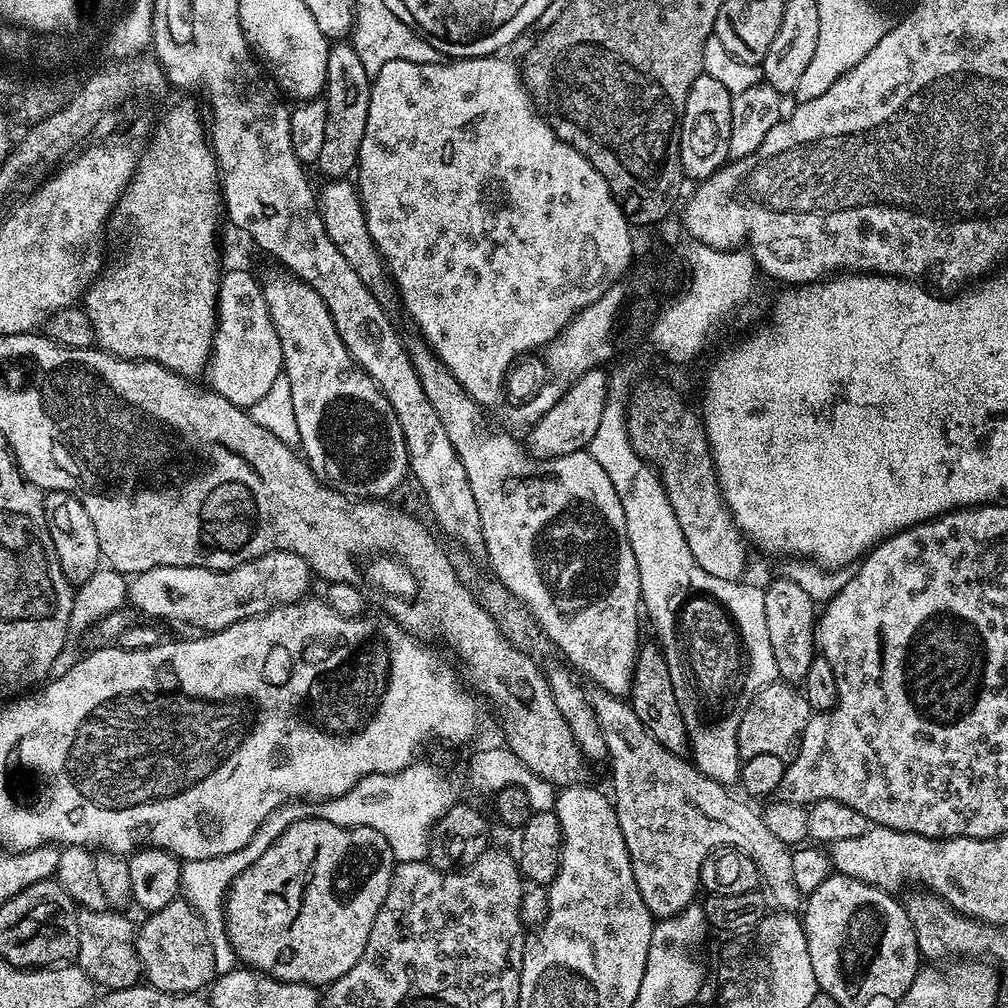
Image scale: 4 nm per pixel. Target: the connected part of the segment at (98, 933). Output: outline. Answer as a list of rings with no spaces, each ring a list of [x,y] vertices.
[[[83,909],[79,916],[77,965],[99,987],[109,991],[135,987],[141,981],[143,973],[143,961],[135,945],[136,926],[124,915],[126,914],[116,910]]]

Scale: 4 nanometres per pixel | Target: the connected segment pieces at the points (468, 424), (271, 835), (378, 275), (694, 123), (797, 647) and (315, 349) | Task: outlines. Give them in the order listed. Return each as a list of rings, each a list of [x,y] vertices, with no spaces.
[[[416,338],[416,341],[413,344],[409,343],[407,345],[408,355],[412,357],[412,365],[414,366],[414,370],[418,374],[418,378],[422,382],[422,390],[426,390],[426,398],[430,398],[430,406],[434,406],[434,411],[438,413],[438,418],[442,418],[442,426],[446,426],[446,434],[450,438],[450,442],[454,446],[454,450],[458,454],[458,458],[462,462],[462,470],[466,470],[466,478],[470,478],[470,491],[474,494],[474,502],[478,502],[478,518],[482,518],[482,538],[484,539],[484,552],[486,553],[486,557],[488,556],[488,560],[492,563],[492,568],[494,571],[495,579],[499,580],[501,584],[505,584],[512,593],[524,603],[525,608],[528,609],[529,612],[532,613],[536,618],[536,623],[540,625],[541,633],[545,637],[548,636],[553,640],[554,643],[560,647],[561,652],[568,656],[569,660],[572,662],[571,667],[573,669],[578,668],[580,671],[585,672],[586,675],[589,676],[593,681],[591,682],[595,687],[601,688],[604,691],[608,691],[612,695],[627,697],[629,695],[631,686],[632,686],[632,671],[634,670],[634,666],[636,665],[636,653],[640,650],[640,645],[642,643],[642,637],[640,637],[640,616],[642,620],[642,612],[641,612],[641,597],[640,597],[640,586],[639,586],[639,572],[638,572],[638,562],[635,561],[634,552],[630,546],[630,540],[627,537],[626,532],[626,519],[622,512],[622,505],[619,502],[619,498],[617,495],[617,491],[614,490],[614,485],[610,482],[610,477],[606,474],[606,470],[602,469],[601,466],[594,460],[588,450],[582,452],[575,452],[574,454],[562,454],[561,456],[549,456],[547,458],[533,458],[531,455],[524,456],[524,452],[526,453],[526,448],[523,443],[520,444],[515,440],[512,436],[507,436],[504,432],[491,432],[490,429],[484,425],[484,416],[482,413],[481,405],[476,403],[474,398],[470,398],[468,396],[468,391],[458,383],[458,381],[454,378],[452,374],[450,374],[448,367],[444,365],[442,361],[440,361],[436,357],[436,353],[432,351],[431,348],[428,347],[427,344],[424,343],[423,339]]]
[[[287,803],[272,810],[262,825],[255,830],[254,837],[240,850],[231,854],[219,855],[216,858],[187,860],[180,867],[181,897],[195,909],[206,926],[211,945],[214,946],[214,962],[218,974],[228,973],[238,964],[238,957],[230,943],[227,920],[224,916],[224,901],[227,899],[227,890],[238,874],[246,871],[254,862],[262,858],[266,850],[289,829],[293,821],[299,819],[300,814],[296,812],[294,807],[296,806]]]
[[[329,179],[318,192],[318,203],[320,206],[320,217],[326,226],[326,234],[330,234],[330,242],[338,246],[342,258],[350,262],[354,274],[366,282],[366,286],[378,298],[378,302],[385,306],[391,305],[391,300],[397,299],[398,293],[393,285],[392,277],[388,275],[388,268],[380,251],[376,248],[374,238],[370,238],[370,230],[366,226],[364,208],[360,204],[360,194],[356,191],[355,183],[351,179]]]
[[[701,74],[686,94],[684,114],[680,117],[680,161],[687,179],[699,182],[713,176],[729,163],[731,104],[733,93],[718,82],[718,78]]]
[[[773,579],[772,585],[764,588],[766,623],[773,646],[774,662],[777,663],[779,679],[784,682],[803,681],[814,655],[814,625],[818,620],[817,609],[810,594],[792,581]]]
[[[282,270],[279,271],[264,278],[262,287],[267,308],[270,310],[271,321],[274,322],[275,333],[278,334],[278,340],[282,347],[283,375],[290,382],[290,398],[294,401],[294,422],[298,422],[298,434],[300,435],[299,451],[302,453],[303,459],[310,462],[312,473],[319,480],[323,480],[326,486],[330,486],[347,496],[357,498],[388,498],[388,495],[403,482],[404,475],[407,477],[410,472],[406,438],[400,436],[402,434],[402,426],[398,426],[398,418],[394,414],[390,402],[386,402],[386,394],[382,394],[380,387],[366,374],[366,370],[362,370],[356,365],[354,358],[346,350],[345,343],[342,342],[342,338],[339,338],[337,327],[334,326],[333,319],[330,318],[330,312],[327,310],[326,304],[322,302],[322,298],[318,297],[318,292],[301,278]]]

